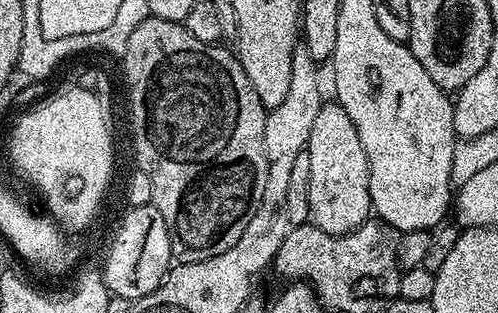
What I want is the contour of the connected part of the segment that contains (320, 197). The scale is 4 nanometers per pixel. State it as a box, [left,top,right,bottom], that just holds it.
[306,103,371,237]

